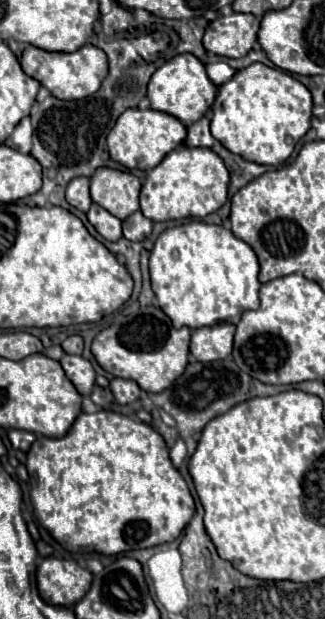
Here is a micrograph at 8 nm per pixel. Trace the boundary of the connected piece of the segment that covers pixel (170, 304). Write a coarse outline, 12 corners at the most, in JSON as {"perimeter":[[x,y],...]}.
{"perimeter":[[222,225],[160,233],[150,281],[174,327],[258,309],[258,257]]}

